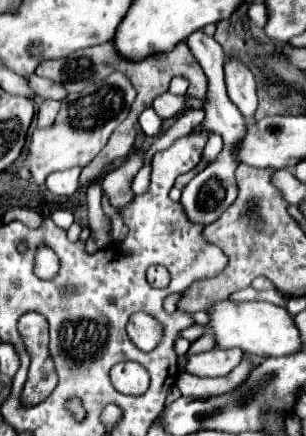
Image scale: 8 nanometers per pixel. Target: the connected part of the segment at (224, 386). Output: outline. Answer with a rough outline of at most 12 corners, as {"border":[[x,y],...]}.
{"border":[[242,363],[222,379],[180,373],[178,391],[186,397],[214,397],[246,381],[254,365]]}

